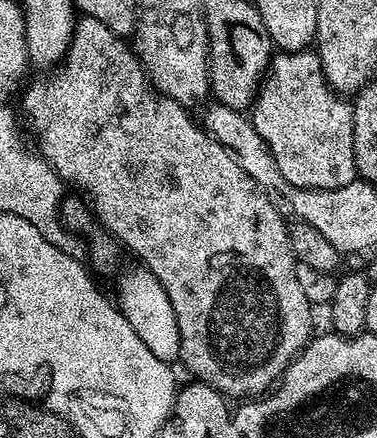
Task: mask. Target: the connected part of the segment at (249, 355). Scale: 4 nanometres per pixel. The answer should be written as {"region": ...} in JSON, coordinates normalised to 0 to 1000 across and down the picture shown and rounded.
{"region":[[[215,39],[202,46],[172,132],[138,155],[135,169],[141,174],[133,180],[98,180],[77,201],[64,201],[66,253],[77,260],[77,290],[109,333],[109,361],[151,388],[151,402],[180,425],[186,418],[215,436],[236,436],[233,461],[265,516],[313,548],[329,571],[334,564],[347,580],[366,582],[374,589],[366,594],[393,610],[401,623],[411,623],[411,632],[422,632],[422,651],[443,660],[454,705],[464,705],[464,733],[475,742],[480,772],[475,820],[477,826],[491,826],[493,842],[512,854],[504,858],[520,872],[544,874],[560,888],[586,895],[610,913],[629,911],[618,916],[658,916],[674,906],[700,904],[743,868],[767,831],[798,808],[833,763],[833,703],[793,653],[793,632],[782,632],[788,600],[767,557],[761,509],[745,502],[748,484],[724,466],[714,443],[687,432],[687,422],[676,422],[676,413],[666,413],[666,404],[655,404],[655,395],[645,395],[645,386],[623,377],[623,368],[597,347],[592,331],[581,331],[581,322],[570,322],[525,274],[520,281],[491,256],[499,251],[483,237],[408,205],[345,100],[324,82],[305,80],[294,66],[284,66],[273,48],[244,39]]]}

